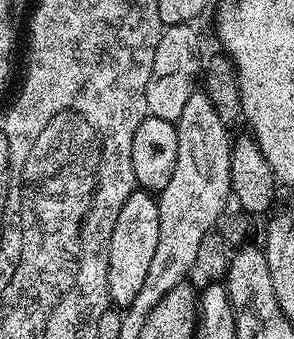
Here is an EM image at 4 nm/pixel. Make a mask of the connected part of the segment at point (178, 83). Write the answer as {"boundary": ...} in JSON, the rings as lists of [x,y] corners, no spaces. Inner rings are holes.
{"boundary":[[[189,22],[177,23],[174,27],[163,30],[160,45],[156,45],[156,57],[152,61],[152,77],[148,77],[146,96],[148,97],[149,114],[155,119],[163,119],[172,124],[177,124],[180,113],[184,113],[184,105],[188,105],[188,97],[192,97],[192,93],[199,86],[200,76],[204,71],[202,43],[190,26]]]}

